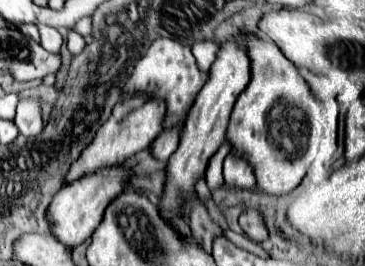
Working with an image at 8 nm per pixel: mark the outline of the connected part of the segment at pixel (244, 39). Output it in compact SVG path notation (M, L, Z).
M240 32L235 36L252 61L252 79L238 95L230 117L226 135L232 147L230 153L252 165L262 193L286 195L298 187L318 155L318 145L324 135L322 103L312 97L308 83L276 43L252 33Z

